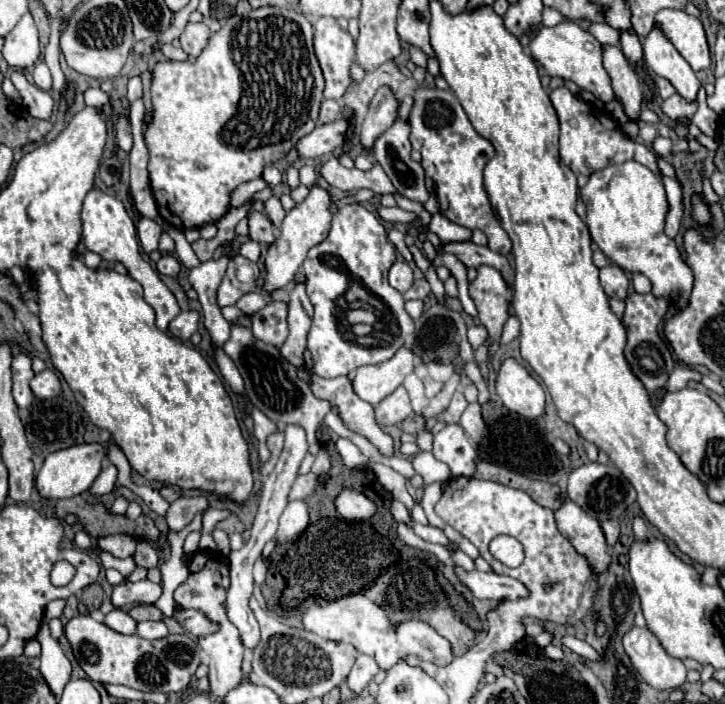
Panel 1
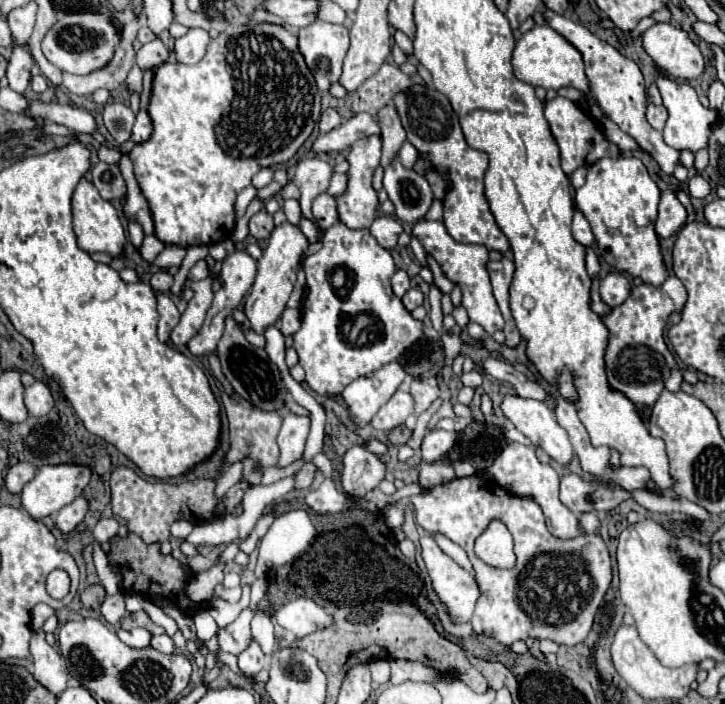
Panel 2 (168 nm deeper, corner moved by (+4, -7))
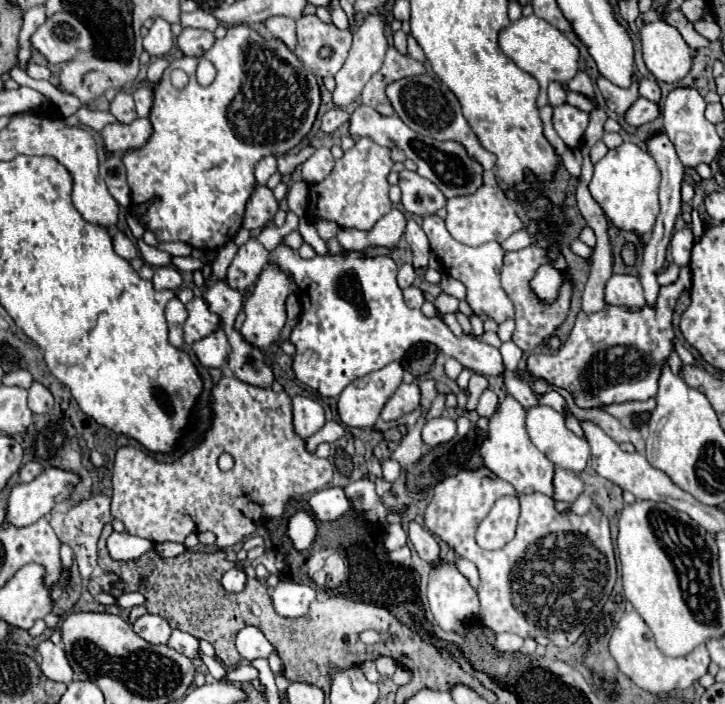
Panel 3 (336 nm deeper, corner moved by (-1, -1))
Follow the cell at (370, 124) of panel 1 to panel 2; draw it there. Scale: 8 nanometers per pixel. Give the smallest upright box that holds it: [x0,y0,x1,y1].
[335,135,381,229]

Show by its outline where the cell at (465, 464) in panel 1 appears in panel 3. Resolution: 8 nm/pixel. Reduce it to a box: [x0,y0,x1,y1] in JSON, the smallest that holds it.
[422,417,456,447]

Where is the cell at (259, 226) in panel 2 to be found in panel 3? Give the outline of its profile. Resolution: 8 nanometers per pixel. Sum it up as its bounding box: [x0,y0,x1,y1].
[244,187,278,229]

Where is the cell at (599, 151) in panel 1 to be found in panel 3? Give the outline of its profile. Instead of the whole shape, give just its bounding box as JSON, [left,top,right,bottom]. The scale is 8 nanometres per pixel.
[552,103,588,149]

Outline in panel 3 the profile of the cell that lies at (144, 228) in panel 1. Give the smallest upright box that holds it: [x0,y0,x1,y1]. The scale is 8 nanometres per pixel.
[158,243,192,257]

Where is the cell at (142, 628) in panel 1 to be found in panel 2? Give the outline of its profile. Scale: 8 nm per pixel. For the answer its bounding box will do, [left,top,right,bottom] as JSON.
[151,635,175,653]

